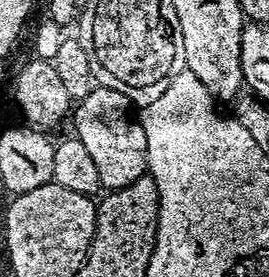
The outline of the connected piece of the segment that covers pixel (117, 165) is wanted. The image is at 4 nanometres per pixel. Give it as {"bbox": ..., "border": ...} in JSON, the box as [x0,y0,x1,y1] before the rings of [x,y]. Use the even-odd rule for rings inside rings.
{"bbox":[72,86,148,190],"border":[[[94,86],[72,108],[73,135],[84,142],[92,162],[96,162],[100,185],[106,190],[128,186],[148,172],[144,130],[135,117],[130,117],[130,104],[131,97],[120,94],[120,90]]]}

